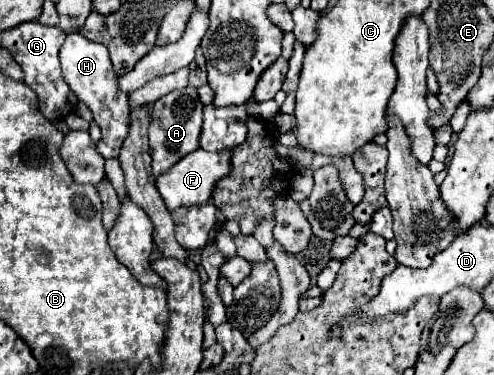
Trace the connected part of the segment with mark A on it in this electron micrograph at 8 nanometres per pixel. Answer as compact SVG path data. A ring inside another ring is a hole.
M194 87L174 89L172 93L160 97L152 105L152 123L148 129L150 135L150 155L152 155L152 175L160 177L168 169L172 169L184 155L196 151L200 145L202 133L202 101Z

